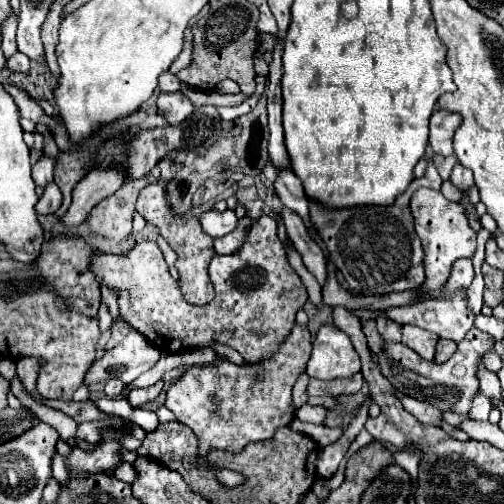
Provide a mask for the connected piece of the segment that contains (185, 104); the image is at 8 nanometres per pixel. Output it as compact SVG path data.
M180 91L160 93L158 111L168 125L180 125L184 119L188 119L194 113L194 105Z

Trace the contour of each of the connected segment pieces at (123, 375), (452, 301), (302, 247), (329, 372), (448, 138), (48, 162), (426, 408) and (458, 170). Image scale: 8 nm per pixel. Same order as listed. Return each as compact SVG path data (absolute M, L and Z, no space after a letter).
M132 331L120 345L108 349L102 359L96 359L88 367L84 383L90 385L118 377L126 385L130 385L140 373L152 369L158 359L160 351L154 347L154 343L150 343L144 335Z
M456 289L452 293L444 293L440 297L434 297L434 299L426 299L426 301L420 301L420 303L414 303L414 305L406 305L406 307L392 307L392 309L386 309L384 315L388 319L394 319L396 323L400 325L416 325L416 327L422 327L438 337L444 337L444 339L454 339L454 341L460 341L464 339L464 335L474 327L474 313L472 309L468 307L468 297L466 297L466 289Z
M284 207L282 211L282 219L286 223L286 231L288 231L288 237L292 239L296 251L302 255L304 259L304 265L308 267L308 271L318 279L318 283L322 285L326 281L326 255L324 251L320 249L320 245L308 235L308 229L304 227L302 219L292 213L290 209Z
M322 325L314 339L314 349L306 373L316 379L352 377L360 371L360 357L344 331Z
M438 109L430 117L430 145L432 145L434 153L444 155L444 157L454 155L452 137L460 123L462 123L462 117L458 117L458 113L452 113L452 111Z
M40 157L36 161L36 165L32 167L32 179L36 187L46 187L48 183L52 183L52 169L54 169L54 161L50 157Z
M396 393L396 395L400 397L404 409L410 411L420 423L432 425L432 427L434 425L436 427L442 427L442 411L438 407L434 407L434 405L430 405L426 401L418 401L414 397L406 397L406 395L400 395L400 393Z
M456 163L454 171L452 171L452 175L450 175L450 181L452 181L460 191L468 191L468 189L474 185L474 181L472 181L472 171L466 169L466 167L462 167L460 163Z

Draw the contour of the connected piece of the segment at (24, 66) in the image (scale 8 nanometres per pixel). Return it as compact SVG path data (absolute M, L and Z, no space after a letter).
M16 53L8 59L8 69L16 71L16 73L28 73L30 71L30 59L22 53Z

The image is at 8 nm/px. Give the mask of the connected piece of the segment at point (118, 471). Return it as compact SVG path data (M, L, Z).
M122 461L122 463L118 463L118 467L114 467L114 477L122 479L126 483L132 483L136 479L136 471L128 461Z

